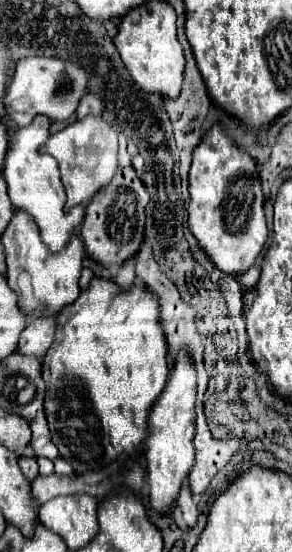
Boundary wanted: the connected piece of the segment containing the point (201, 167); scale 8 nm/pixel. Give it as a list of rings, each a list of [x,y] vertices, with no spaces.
[[[213,125],[193,151],[189,193],[189,231],[199,247],[223,273],[243,275],[253,267],[267,239],[263,191],[255,161],[231,143],[221,125]]]

